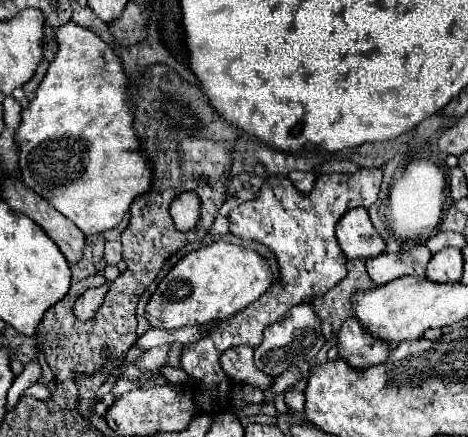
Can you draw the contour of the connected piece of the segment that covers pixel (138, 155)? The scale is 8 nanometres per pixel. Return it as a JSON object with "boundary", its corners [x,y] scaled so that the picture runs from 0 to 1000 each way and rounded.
{"boundary":[[[154,48],[120,66],[120,89],[128,108],[120,135],[107,144],[73,231],[47,254],[47,281],[34,304],[43,391],[56,428],[94,451],[184,542],[192,542],[239,524],[261,506],[282,460],[321,432],[325,387],[282,291],[286,249],[274,227],[278,181],[261,158],[261,135],[205,76]]]}

